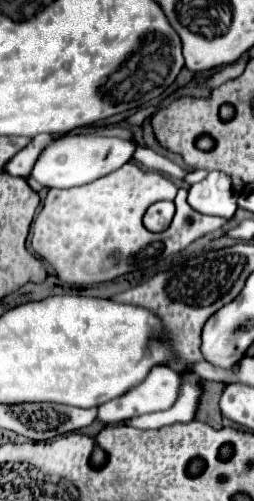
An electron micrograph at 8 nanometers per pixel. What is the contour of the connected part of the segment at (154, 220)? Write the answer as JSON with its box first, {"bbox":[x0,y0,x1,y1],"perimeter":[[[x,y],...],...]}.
{"bbox":[144,201,174,231],"perimeter":[[[158,201],[148,207],[144,215],[144,225],[150,231],[164,231],[174,217],[174,203],[172,201]]]}

